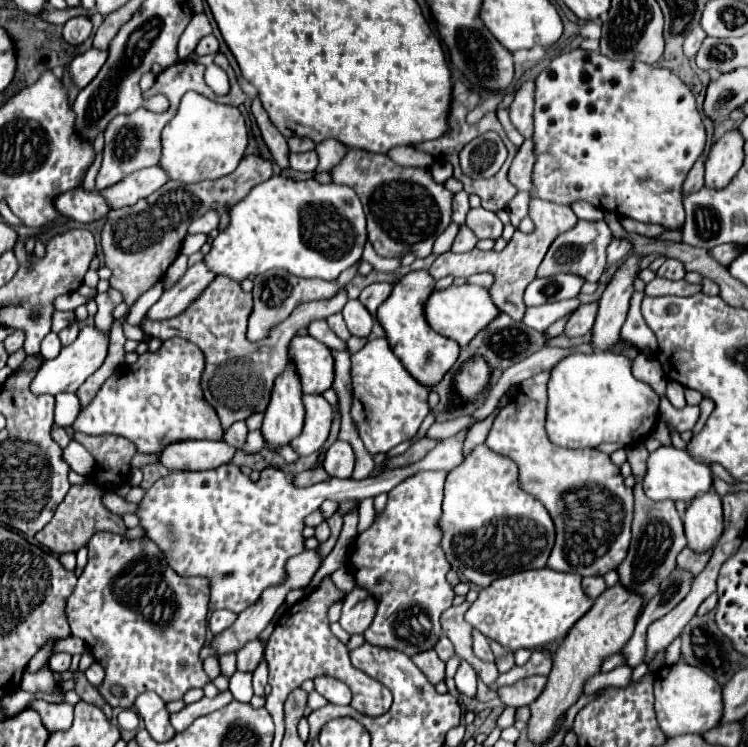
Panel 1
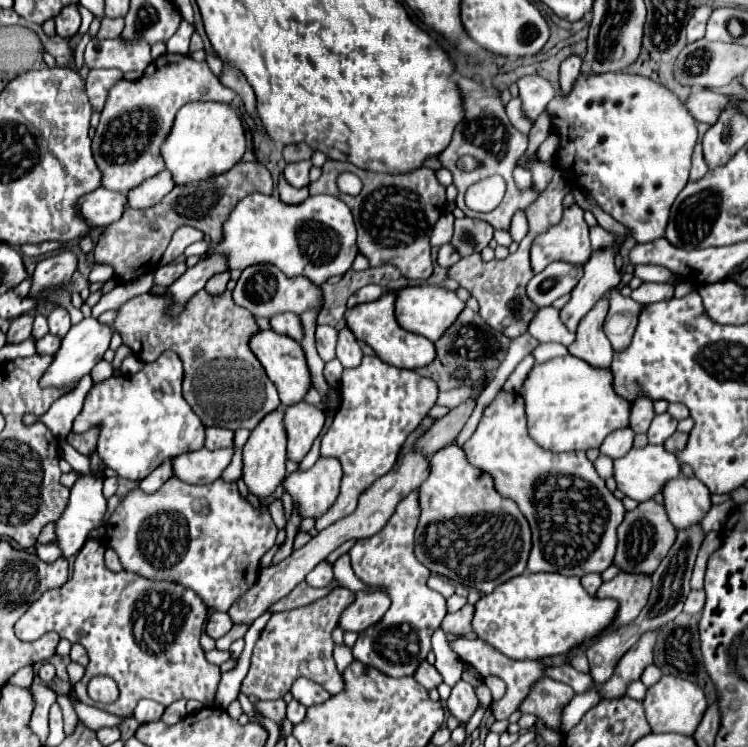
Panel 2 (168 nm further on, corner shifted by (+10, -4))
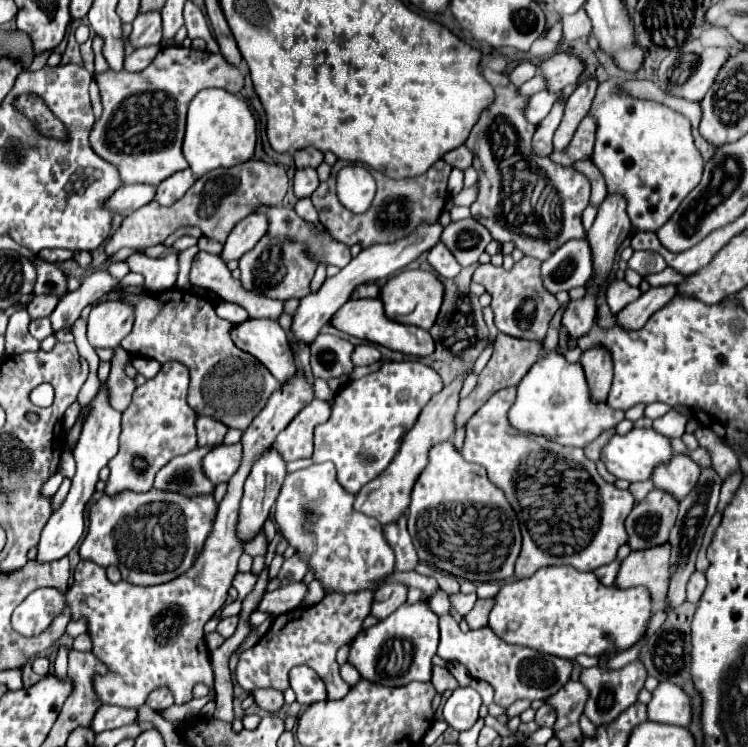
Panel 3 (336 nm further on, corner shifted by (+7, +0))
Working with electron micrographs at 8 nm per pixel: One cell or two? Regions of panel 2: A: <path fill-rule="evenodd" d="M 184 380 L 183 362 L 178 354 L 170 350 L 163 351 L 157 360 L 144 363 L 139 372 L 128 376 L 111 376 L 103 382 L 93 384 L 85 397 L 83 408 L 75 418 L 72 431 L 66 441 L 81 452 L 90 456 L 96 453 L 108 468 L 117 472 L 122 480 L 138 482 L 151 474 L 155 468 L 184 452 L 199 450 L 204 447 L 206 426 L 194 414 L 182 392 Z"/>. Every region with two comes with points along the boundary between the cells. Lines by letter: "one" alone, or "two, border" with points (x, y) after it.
A: two, border (72, 432), (87, 431), (94, 427), (97, 430), (96, 452)

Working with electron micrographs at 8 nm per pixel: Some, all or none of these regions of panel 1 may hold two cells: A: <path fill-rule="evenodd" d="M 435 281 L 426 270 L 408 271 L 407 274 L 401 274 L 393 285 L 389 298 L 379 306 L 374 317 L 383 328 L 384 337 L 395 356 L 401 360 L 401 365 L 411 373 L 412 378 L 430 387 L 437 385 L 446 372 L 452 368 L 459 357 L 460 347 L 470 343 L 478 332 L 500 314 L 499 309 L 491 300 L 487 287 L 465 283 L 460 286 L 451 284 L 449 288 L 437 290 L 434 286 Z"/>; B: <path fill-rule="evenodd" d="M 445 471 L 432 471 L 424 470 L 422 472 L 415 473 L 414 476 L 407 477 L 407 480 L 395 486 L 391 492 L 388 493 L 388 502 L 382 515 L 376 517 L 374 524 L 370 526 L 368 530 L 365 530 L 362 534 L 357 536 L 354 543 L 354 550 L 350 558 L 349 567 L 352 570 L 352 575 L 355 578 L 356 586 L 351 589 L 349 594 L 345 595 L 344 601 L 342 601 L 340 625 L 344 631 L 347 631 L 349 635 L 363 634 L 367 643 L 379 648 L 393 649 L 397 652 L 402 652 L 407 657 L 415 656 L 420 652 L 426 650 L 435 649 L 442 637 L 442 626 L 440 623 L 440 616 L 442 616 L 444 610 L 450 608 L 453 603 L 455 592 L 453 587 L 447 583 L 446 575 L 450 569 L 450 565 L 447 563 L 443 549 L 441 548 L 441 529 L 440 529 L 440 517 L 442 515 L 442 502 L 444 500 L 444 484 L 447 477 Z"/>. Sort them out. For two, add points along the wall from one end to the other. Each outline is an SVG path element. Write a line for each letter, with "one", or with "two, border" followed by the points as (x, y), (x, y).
A: two, border (434, 288), (426, 298), (422, 310), (426, 323), (434, 331), (452, 339), (459, 347)
B: two, border (356, 585), (362, 585), (377, 599), (374, 618), (364, 634)

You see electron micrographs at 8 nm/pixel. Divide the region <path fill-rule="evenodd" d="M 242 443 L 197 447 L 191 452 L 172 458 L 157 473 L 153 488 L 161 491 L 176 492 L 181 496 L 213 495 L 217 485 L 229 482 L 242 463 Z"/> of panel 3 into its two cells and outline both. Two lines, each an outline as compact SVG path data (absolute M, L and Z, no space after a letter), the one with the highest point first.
M242 443L231 445L215 445L203 458L203 469L213 484L229 482L242 463Z
M197 447L182 456L172 458L156 473L153 488L176 492L188 498L213 495L217 484L213 484L204 473L203 458L214 447Z

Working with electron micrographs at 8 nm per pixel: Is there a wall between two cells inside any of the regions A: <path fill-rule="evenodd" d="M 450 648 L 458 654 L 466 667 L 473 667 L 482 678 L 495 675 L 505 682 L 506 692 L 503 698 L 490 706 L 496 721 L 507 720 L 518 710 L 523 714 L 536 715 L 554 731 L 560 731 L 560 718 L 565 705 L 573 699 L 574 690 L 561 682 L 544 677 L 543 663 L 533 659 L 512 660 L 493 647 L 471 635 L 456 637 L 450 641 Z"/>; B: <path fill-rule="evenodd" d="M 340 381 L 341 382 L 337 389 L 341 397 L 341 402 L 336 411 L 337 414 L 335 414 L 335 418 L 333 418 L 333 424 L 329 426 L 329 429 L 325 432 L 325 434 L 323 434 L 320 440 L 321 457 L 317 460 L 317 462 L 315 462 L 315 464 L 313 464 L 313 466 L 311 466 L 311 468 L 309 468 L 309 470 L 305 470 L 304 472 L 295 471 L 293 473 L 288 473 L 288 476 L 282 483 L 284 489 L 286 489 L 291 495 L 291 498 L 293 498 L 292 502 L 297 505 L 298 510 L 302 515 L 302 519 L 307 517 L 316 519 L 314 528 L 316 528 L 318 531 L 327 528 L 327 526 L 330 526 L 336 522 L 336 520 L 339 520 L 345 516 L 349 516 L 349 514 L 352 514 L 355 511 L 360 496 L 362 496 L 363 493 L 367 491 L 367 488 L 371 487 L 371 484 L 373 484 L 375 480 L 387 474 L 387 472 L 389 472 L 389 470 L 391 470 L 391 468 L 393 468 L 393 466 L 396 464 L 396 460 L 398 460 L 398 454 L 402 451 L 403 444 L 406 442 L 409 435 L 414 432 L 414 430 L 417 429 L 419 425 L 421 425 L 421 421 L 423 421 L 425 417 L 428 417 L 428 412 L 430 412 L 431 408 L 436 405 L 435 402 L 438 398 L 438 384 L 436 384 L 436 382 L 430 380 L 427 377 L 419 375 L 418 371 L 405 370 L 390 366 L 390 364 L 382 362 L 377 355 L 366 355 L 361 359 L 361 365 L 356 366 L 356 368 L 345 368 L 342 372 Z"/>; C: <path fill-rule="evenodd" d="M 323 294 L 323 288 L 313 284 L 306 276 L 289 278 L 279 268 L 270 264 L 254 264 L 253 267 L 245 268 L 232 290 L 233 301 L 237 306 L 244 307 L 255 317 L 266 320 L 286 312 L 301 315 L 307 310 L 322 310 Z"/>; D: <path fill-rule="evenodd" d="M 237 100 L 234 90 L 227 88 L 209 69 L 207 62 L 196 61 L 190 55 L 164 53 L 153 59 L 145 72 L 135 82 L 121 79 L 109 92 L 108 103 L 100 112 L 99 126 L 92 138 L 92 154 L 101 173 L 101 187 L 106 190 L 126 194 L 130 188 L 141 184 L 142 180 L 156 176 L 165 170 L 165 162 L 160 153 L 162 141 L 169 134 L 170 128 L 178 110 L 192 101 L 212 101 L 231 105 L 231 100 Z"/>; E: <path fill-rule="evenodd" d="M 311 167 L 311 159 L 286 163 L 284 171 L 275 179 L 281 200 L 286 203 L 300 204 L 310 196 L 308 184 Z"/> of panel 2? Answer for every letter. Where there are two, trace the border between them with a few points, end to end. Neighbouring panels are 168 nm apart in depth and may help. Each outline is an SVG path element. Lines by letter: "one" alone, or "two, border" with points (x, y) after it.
A: two, border (543, 677), (538, 678), (530, 686), (525, 697), (517, 705), (518, 709)
B: two, border (321, 457), (336, 457), (342, 468), (342, 477), (336, 499), (316, 519)
C: one
D: one
E: two, border (283, 173), (283, 177), (295, 187), (307, 186)

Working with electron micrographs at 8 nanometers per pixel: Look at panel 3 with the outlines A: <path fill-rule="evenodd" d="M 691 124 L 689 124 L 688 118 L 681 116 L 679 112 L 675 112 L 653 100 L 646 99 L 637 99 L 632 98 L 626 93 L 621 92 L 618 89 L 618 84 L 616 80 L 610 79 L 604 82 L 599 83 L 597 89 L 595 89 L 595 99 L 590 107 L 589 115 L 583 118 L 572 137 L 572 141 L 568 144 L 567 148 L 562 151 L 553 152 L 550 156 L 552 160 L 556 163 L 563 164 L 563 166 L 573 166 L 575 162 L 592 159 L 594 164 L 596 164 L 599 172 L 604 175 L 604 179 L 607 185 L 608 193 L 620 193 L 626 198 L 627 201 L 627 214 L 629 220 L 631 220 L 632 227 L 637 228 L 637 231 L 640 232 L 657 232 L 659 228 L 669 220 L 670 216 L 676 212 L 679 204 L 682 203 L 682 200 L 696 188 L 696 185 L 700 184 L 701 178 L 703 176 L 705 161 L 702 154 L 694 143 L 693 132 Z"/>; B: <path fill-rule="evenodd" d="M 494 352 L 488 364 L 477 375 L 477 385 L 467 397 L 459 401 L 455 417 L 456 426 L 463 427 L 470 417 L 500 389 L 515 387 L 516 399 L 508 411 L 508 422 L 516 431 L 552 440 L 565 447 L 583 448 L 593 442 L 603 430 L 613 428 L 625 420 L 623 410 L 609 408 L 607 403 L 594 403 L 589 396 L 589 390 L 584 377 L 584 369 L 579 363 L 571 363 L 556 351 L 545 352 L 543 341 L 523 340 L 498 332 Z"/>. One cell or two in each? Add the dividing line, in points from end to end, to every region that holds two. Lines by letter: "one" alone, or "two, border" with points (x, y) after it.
A: two, border (589, 115), (596, 120), (591, 158)
B: two, border (545, 352), (529, 370), (515, 387)

